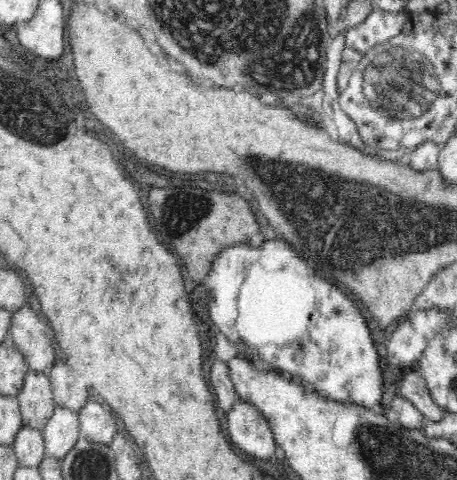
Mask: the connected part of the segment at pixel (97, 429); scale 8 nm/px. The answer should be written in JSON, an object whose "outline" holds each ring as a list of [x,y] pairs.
{"outline":[[[88,401],[78,411],[80,438],[110,446],[118,433],[115,417],[106,404]]]}

